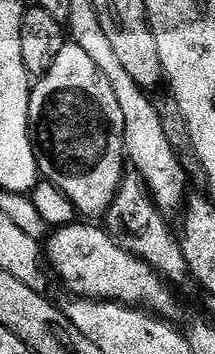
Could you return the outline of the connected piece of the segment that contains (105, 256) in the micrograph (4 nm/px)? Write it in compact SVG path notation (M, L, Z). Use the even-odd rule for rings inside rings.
M76 221L56 228L47 239L47 263L57 270L70 296L96 299L102 303L124 303L140 307L166 321L176 320L181 303L172 286L166 283L151 265L127 253L109 236L104 226L92 227L92 222Z

